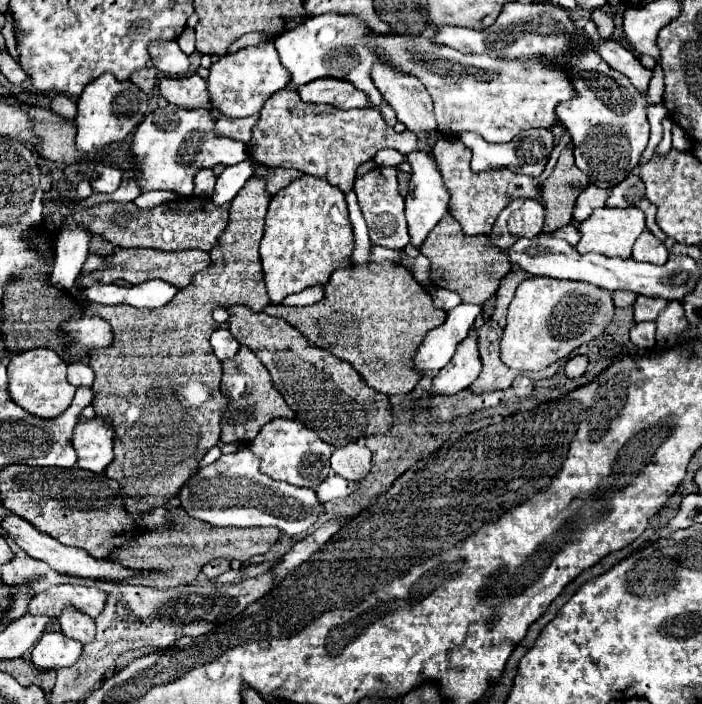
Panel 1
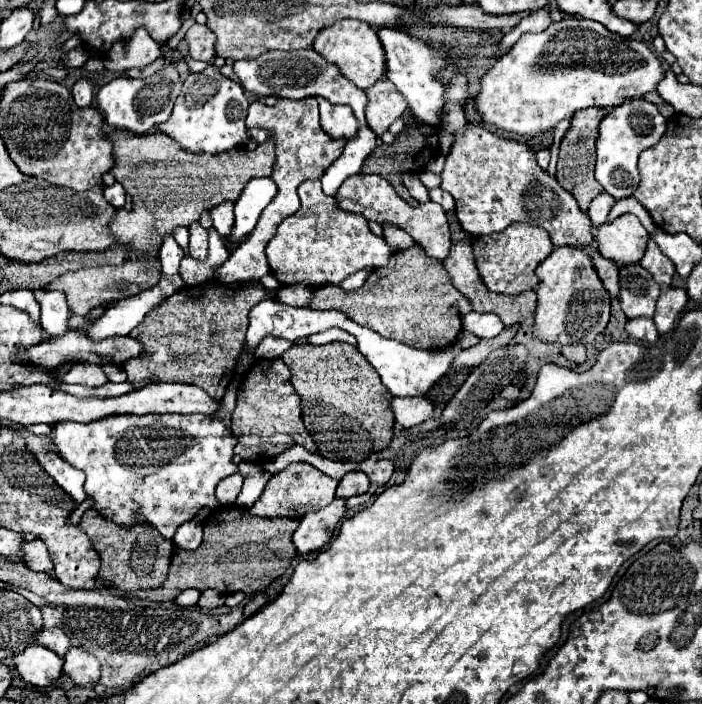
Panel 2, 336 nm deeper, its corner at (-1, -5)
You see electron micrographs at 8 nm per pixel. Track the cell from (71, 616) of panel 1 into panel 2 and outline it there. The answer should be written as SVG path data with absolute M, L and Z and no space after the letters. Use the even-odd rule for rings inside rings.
M70 647L64 655L64 673L76 685L96 685L100 677L100 661L82 647Z

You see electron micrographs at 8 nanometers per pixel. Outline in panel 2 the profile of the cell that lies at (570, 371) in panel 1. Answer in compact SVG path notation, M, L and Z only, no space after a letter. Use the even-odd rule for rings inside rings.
M570 345L570 347L562 347L562 355L564 355L568 361L576 363L576 365L582 365L582 363L586 361L586 349L584 349L584 345Z

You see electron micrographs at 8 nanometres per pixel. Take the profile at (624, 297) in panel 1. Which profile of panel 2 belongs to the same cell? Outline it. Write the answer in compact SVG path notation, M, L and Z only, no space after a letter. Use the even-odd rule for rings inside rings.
M592 245L592 253L590 253L590 255L594 257L594 269L598 271L598 277L602 279L602 283L604 283L604 287L608 289L610 297L620 297L620 281L618 281L618 269L616 269L614 261L604 259L604 257L594 249L594 245Z

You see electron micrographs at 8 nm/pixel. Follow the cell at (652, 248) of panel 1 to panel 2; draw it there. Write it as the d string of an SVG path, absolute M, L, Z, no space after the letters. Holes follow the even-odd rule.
M652 239L648 241L646 253L644 253L640 265L652 273L652 277L658 281L658 285L670 285L670 281L676 273L672 261L660 251L660 247Z

